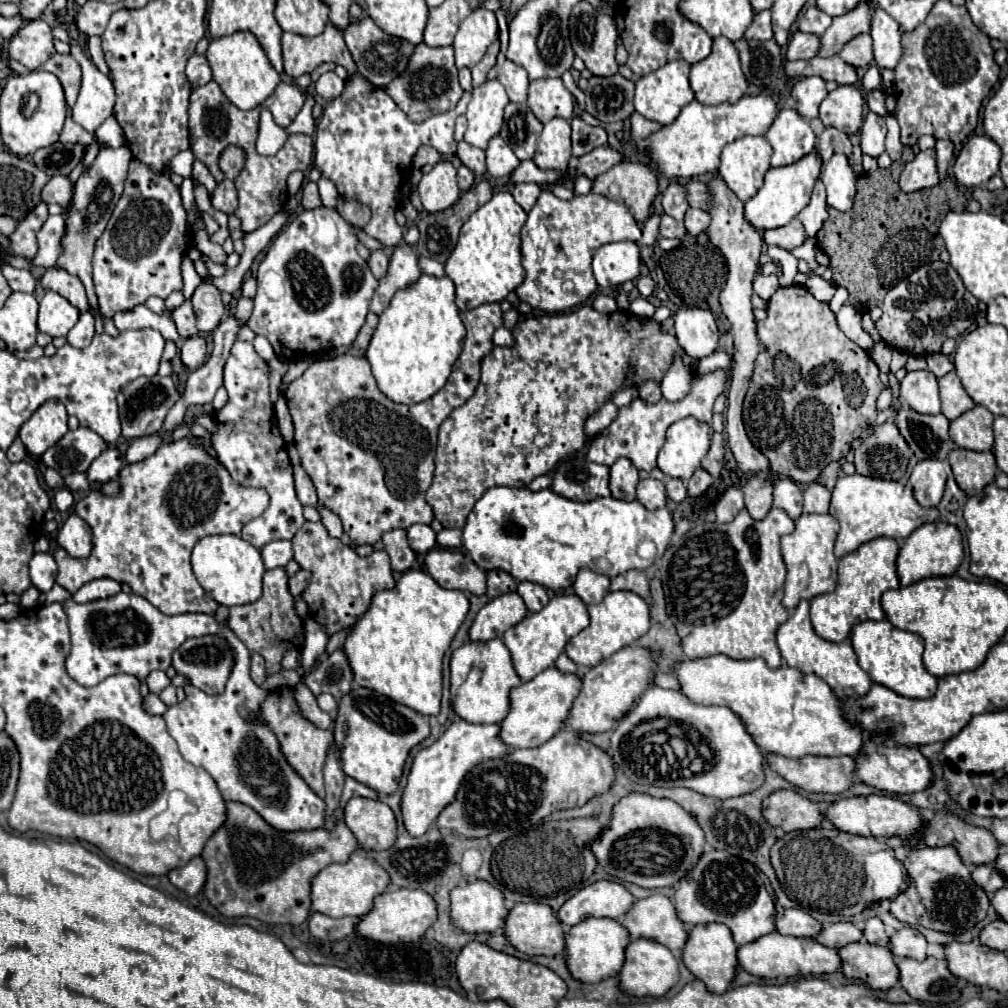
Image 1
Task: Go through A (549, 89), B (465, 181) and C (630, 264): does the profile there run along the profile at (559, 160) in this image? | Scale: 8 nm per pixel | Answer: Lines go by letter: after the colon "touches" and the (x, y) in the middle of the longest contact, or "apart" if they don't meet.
A: touches (557, 116)
B: apart
C: apart

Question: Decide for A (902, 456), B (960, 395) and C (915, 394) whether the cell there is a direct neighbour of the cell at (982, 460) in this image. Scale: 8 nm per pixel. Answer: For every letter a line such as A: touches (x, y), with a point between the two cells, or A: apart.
A: apart
B: apart
C: apart

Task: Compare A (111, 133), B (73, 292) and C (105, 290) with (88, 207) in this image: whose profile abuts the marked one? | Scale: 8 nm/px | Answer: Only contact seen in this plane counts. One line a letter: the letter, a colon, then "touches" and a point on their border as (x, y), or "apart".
A: touches (113, 147)
B: touches (80, 281)
C: touches (101, 235)

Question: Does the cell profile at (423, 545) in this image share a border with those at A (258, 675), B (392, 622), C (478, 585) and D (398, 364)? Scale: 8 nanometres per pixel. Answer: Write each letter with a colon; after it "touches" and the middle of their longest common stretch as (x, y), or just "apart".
A: apart
B: apart
C: touches (429, 550)
D: apart

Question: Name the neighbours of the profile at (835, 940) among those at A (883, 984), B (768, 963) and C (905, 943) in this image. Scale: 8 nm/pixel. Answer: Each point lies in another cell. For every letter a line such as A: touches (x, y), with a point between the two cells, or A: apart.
A: touches (850, 942)
B: touches (825, 945)
C: apart

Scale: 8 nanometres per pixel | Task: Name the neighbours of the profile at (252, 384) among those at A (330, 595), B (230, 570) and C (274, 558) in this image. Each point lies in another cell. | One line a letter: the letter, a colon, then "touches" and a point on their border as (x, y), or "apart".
A: touches (299, 529)
B: touches (249, 542)
C: touches (274, 540)

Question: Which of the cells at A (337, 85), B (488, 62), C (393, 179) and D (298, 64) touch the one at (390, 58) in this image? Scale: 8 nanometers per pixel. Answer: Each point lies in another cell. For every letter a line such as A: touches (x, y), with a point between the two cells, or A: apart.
A: apart
B: apart
C: touches (369, 81)
D: touches (349, 51)

